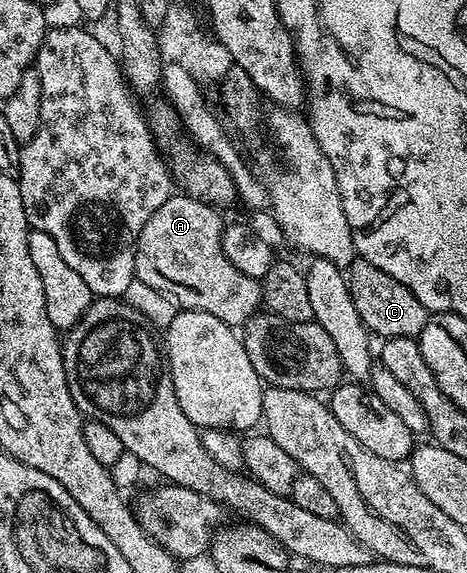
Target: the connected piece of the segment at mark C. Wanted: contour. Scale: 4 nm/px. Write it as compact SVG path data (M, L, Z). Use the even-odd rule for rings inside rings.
M355 257L354 261L344 270L348 286L348 292L351 293L352 302L356 306L356 311L360 314L361 320L370 331L371 335L379 339L388 338L417 338L426 327L428 311L416 296L400 280L392 280L388 272L380 272L376 264L368 260Z

